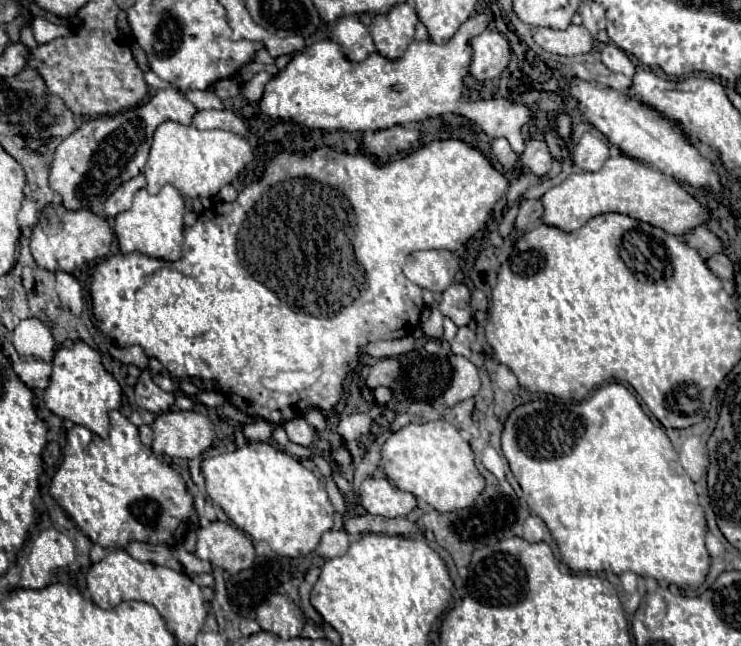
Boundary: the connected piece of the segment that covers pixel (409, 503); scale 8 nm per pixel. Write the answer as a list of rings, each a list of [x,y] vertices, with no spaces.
[[[368,478],[360,486],[360,504],[368,514],[398,518],[408,516],[416,508],[416,498],[392,486],[386,478]]]

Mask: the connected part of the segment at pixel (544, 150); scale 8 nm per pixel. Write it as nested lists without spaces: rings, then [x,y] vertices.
[[[528,140],[524,152],[520,154],[520,164],[524,170],[536,174],[536,176],[544,176],[550,172],[550,164],[552,164],[552,156],[548,152],[548,146],[544,140]]]

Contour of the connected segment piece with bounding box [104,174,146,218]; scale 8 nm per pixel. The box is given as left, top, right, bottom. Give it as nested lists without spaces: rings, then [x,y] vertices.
[[[142,174],[136,176],[136,178],[132,178],[132,180],[128,180],[128,182],[124,182],[124,184],[104,202],[104,216],[106,216],[106,218],[114,218],[116,214],[126,212],[126,210],[132,206],[132,196],[134,196],[134,192],[138,192],[138,190],[142,190],[142,188],[146,188],[146,180],[144,180]]]

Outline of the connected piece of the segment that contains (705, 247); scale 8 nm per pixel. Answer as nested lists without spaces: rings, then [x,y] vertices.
[[[704,226],[688,230],[684,234],[684,242],[688,246],[696,248],[704,260],[710,258],[714,252],[722,252],[722,242],[708,228],[704,228]]]

